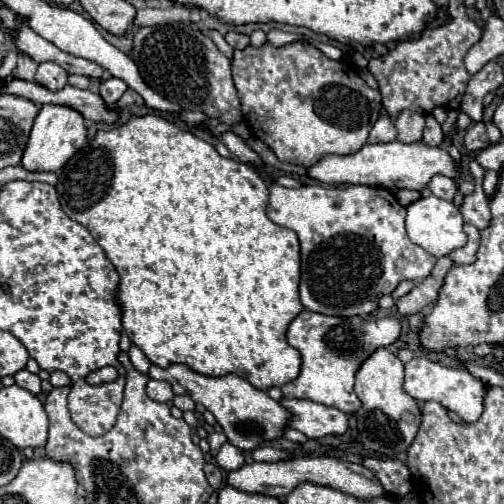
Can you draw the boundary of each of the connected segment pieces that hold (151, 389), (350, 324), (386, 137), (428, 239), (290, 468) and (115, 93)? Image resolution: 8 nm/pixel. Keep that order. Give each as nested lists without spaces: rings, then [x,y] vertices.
[[[150,379],[146,385],[146,393],[152,401],[158,401],[158,403],[168,403],[174,399],[174,391],[170,389],[170,385],[166,381]]]
[[[302,311],[288,327],[288,343],[300,351],[302,355],[302,371],[300,375],[282,385],[282,395],[290,397],[290,399],[308,399],[308,401],[316,401],[322,405],[330,405],[340,409],[342,413],[356,413],[360,409],[360,401],[358,395],[354,393],[354,379],[356,379],[356,371],[360,369],[362,361],[366,361],[366,357],[370,357],[370,353],[374,353],[376,349],[388,347],[394,341],[400,339],[400,323],[394,317],[382,317],[382,319],[362,319],[362,317],[328,317],[322,313],[314,313],[314,311]]]
[[[382,115],[376,121],[376,125],[372,127],[370,137],[368,137],[368,143],[388,143],[388,141],[394,141],[394,139],[396,139],[396,127],[390,121],[388,115]]]
[[[422,197],[416,203],[408,205],[408,215],[406,215],[406,231],[410,241],[420,245],[424,251],[428,251],[434,257],[444,257],[450,255],[454,249],[466,245],[466,233],[464,233],[464,219],[458,207],[446,199],[440,197]]]
[[[298,457],[294,461],[278,461],[278,463],[252,463],[252,465],[242,465],[240,469],[228,473],[226,483],[238,491],[244,493],[258,493],[258,495],[268,495],[268,497],[278,497],[284,499],[298,483],[316,483],[316,485],[326,485],[332,489],[338,489],[342,493],[354,495],[358,499],[372,499],[372,497],[382,497],[384,489],[380,481],[370,473],[370,469],[348,463],[348,461],[338,461],[330,457]]]
[[[108,77],[102,81],[100,85],[100,97],[106,101],[108,107],[116,107],[118,99],[126,93],[128,85],[122,81],[122,79],[116,79],[116,77]]]

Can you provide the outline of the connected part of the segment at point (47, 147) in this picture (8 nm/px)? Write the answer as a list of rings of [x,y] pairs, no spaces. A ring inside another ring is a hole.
[[[44,105],[34,121],[30,141],[22,155],[22,167],[28,171],[58,171],[64,163],[88,141],[88,129],[84,117],[68,105]]]

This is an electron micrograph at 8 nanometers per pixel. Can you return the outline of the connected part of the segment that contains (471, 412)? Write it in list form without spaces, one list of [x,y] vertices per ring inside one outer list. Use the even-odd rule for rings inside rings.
[[[414,357],[410,363],[406,363],[406,381],[404,389],[408,395],[412,395],[418,401],[436,401],[448,411],[454,411],[460,415],[464,423],[474,423],[482,415],[484,409],[484,395],[486,395],[486,385],[472,377],[464,369],[452,369],[452,367],[442,367],[428,357]]]

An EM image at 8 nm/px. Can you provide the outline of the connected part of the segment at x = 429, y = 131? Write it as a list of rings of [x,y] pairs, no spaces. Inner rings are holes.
[[[432,115],[426,117],[426,127],[424,127],[424,137],[422,137],[422,141],[424,141],[426,145],[430,145],[430,147],[442,145],[442,127],[440,127],[440,123],[438,123]]]

